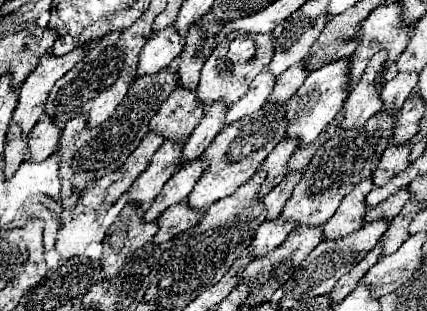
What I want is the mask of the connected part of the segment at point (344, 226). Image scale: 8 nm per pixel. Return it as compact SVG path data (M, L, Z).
M363 178L355 186L355 190L343 198L343 202L341 202L339 210L335 212L335 216L327 224L323 224L325 240L335 240L339 236L353 234L355 230L359 230L363 226L363 218L369 212L367 204L365 204L365 198L371 190L373 190L373 180Z

